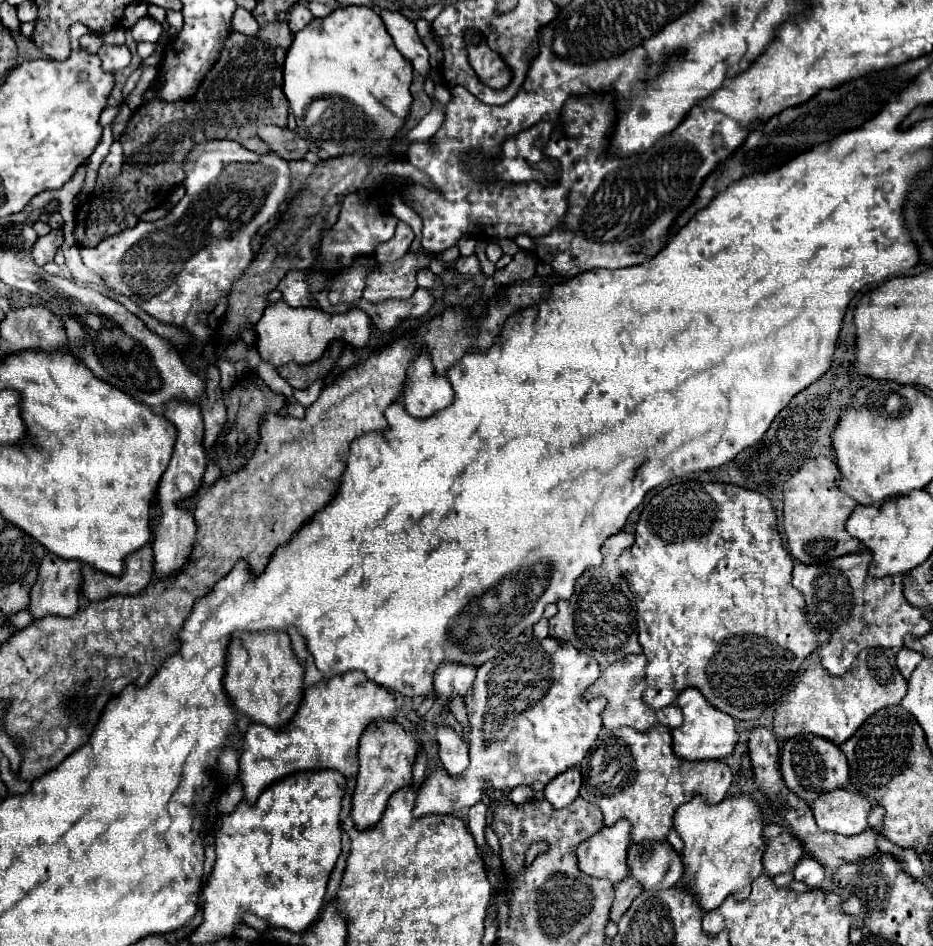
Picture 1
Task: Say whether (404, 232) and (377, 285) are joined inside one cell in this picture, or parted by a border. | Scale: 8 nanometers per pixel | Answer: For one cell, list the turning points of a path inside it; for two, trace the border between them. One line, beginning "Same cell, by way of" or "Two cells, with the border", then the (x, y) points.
Two cells, with the border (377, 265), (395, 264), (398, 260), (401, 260), (404, 257), (404, 254), (407, 254), (409, 251)

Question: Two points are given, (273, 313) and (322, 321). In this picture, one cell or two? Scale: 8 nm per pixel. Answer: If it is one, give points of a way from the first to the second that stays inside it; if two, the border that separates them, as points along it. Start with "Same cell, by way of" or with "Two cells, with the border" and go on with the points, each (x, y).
Same cell, by way of (318, 315)

